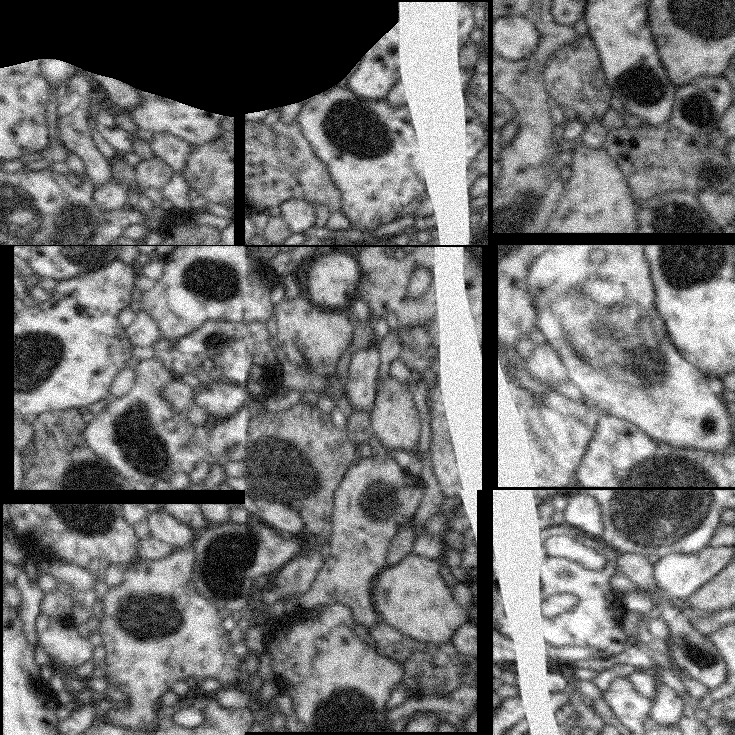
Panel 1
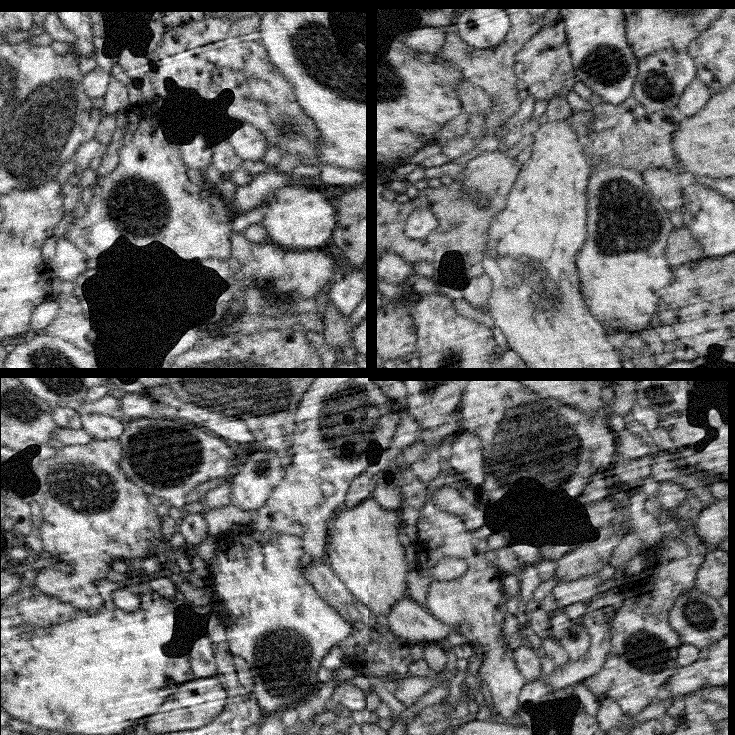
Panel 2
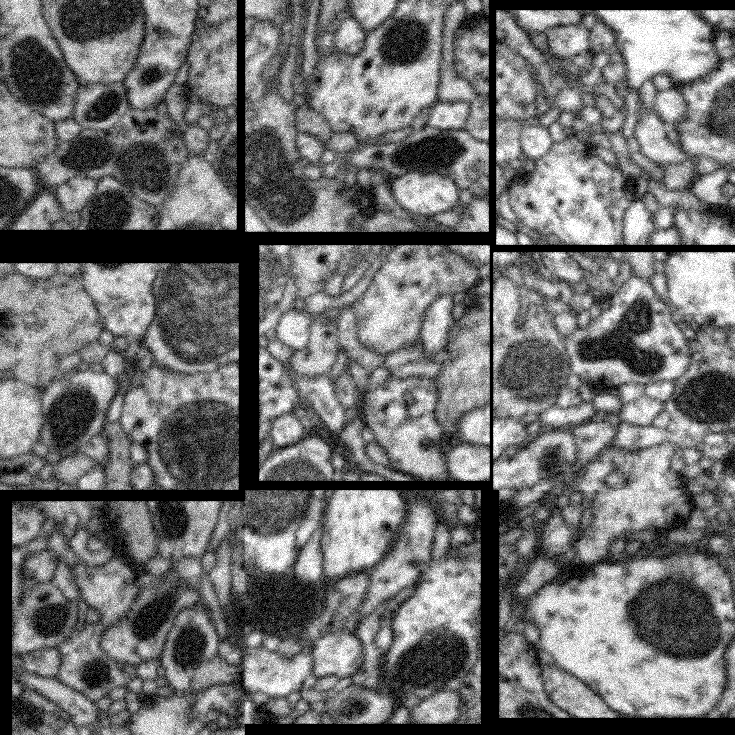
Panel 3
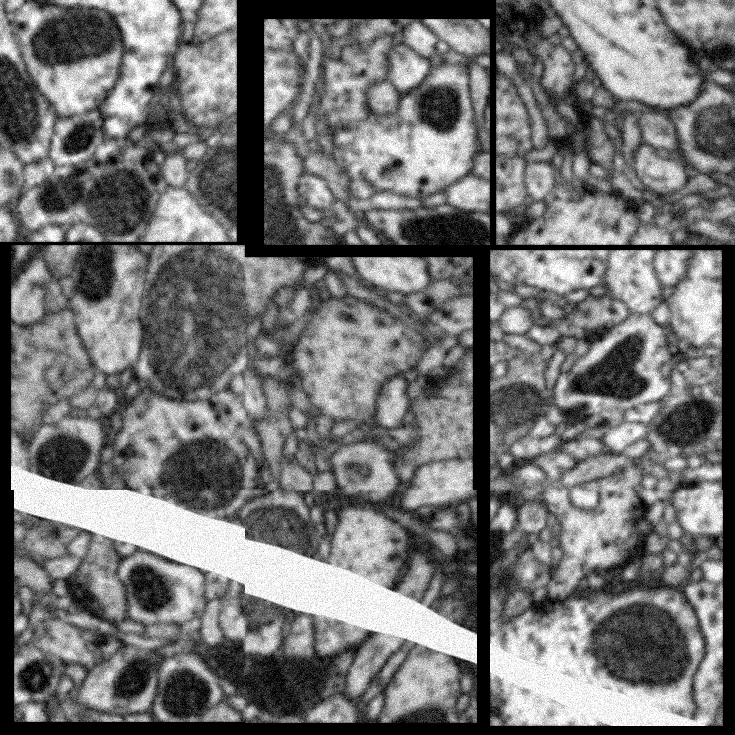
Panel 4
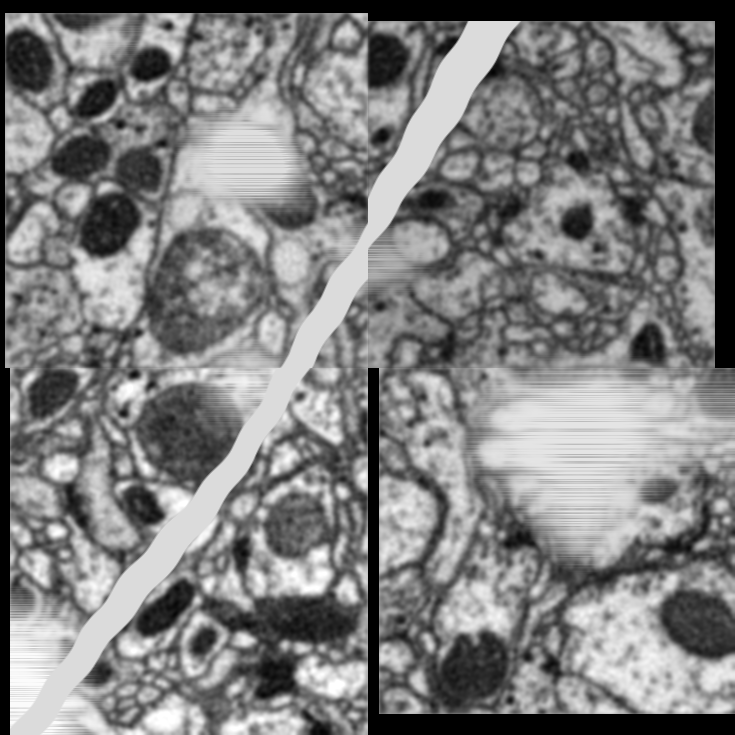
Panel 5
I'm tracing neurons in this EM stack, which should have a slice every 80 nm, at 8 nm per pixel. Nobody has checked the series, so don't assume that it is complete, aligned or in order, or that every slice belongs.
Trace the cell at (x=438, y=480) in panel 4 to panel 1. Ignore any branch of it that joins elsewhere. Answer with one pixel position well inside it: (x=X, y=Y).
(x=275, y=515)

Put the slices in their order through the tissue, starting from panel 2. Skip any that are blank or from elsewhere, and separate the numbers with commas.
2, 1, 5, 3, 4

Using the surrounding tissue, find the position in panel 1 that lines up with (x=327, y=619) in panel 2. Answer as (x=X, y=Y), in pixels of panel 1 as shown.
(x=386, y=664)

